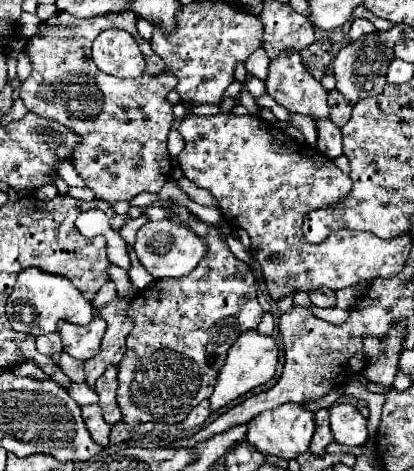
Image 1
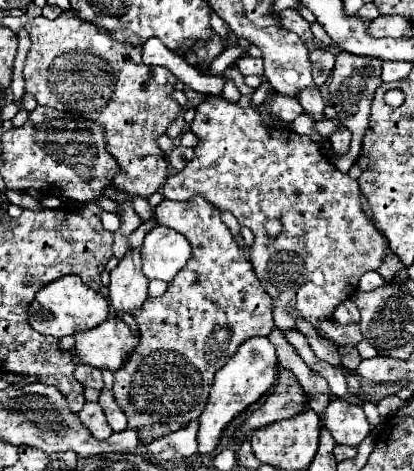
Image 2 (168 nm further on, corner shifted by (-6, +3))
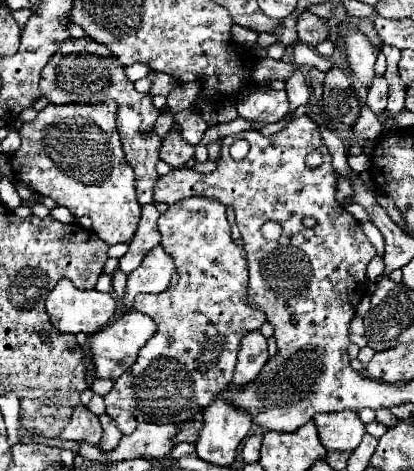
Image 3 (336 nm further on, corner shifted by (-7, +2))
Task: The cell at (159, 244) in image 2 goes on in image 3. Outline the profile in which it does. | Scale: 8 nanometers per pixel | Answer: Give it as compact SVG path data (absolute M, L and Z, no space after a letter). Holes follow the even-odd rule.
M157 244L139 264L137 270L127 278L127 294L125 304L127 310L131 310L133 298L141 292L163 292L169 286L171 276L175 274L175 262L173 256L165 252L161 244Z

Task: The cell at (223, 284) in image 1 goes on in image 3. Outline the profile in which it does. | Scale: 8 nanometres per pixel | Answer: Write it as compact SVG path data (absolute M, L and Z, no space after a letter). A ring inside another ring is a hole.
M191 196L169 206L167 212L159 216L159 232L163 236L161 244L175 260L179 282L175 288L167 288L159 294L139 294L133 302L133 310L155 320L157 332L139 350L137 362L131 370L117 378L111 392L105 394L107 414L117 420L123 434L131 434L141 422L179 424L191 420L199 410L207 408L213 394L231 382L243 336L259 330L267 322L265 312L249 304L247 256L245 250L231 238L231 224L225 210L227 206L215 198Z

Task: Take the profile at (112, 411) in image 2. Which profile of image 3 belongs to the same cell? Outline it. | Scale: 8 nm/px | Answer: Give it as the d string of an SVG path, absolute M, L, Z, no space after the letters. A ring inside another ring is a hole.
M101 414L101 416L99 416L99 422L101 422L101 426L103 426L103 438L101 438L101 442L99 442L101 450L111 450L111 448L115 448L115 446L119 444L119 440L121 440L123 434L119 434L119 428L115 426L115 422L113 422L111 416Z

